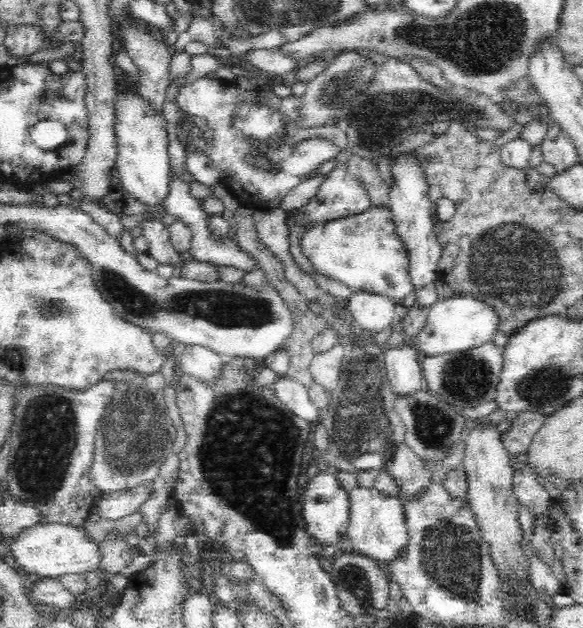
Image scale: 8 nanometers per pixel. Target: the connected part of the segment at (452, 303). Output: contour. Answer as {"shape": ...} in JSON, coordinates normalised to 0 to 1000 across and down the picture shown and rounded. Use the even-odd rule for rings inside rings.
{"shape":[[[801,467],[782,468],[758,481],[746,481],[732,503],[732,518],[708,545],[724,568],[804,557],[804,554],[844,545],[858,518],[858,502],[846,487],[823,481],[813,475],[813,470]]]}

